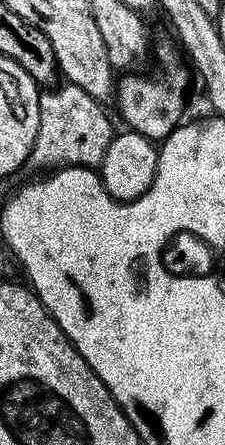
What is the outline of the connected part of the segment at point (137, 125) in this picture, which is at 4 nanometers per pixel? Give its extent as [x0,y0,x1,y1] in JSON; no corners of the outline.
[114,48,189,142]

